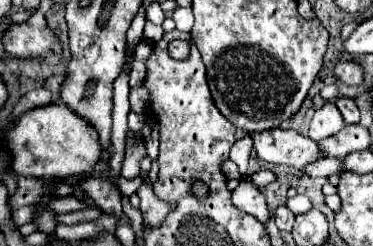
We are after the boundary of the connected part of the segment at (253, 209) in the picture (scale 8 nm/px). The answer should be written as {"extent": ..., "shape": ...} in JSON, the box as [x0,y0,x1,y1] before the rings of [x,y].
{"extent":[232,180,270,222],"shape":[[[250,180],[240,182],[240,186],[232,192],[232,204],[240,210],[244,210],[246,214],[252,214],[254,218],[258,218],[260,222],[268,222],[270,212],[266,206],[266,198],[264,194],[258,190],[258,186],[254,186]]]}

